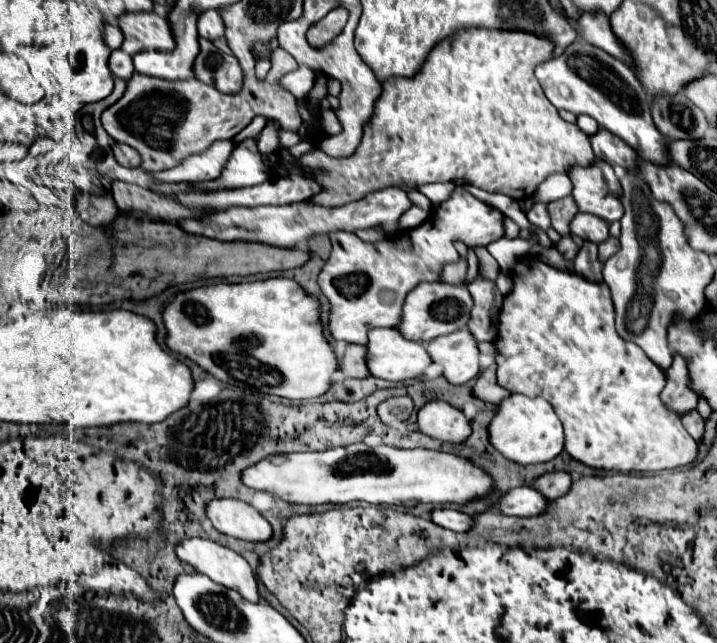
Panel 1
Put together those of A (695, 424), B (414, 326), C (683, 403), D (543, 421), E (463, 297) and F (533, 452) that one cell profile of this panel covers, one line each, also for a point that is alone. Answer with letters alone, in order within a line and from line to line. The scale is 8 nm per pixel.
A
B E
C
D F

